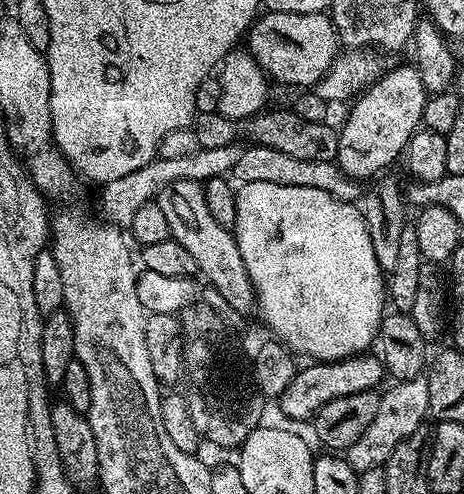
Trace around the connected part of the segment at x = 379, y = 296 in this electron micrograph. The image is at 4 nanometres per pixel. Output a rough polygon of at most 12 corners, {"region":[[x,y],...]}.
{"region":[[238,186],[257,313],[315,363],[368,352],[385,275],[358,204]]}

